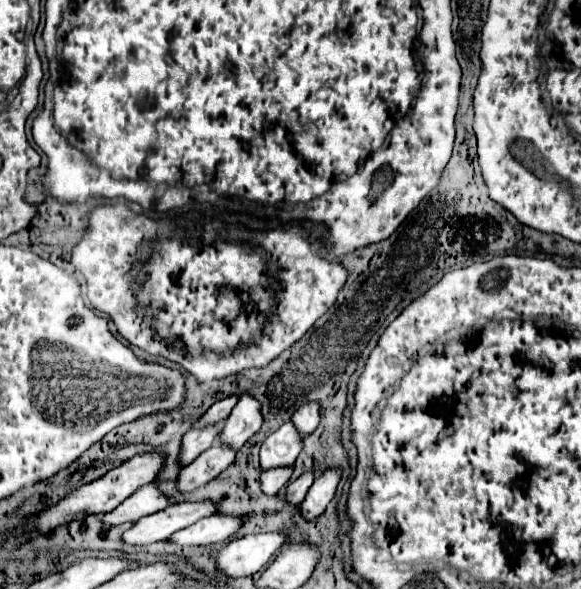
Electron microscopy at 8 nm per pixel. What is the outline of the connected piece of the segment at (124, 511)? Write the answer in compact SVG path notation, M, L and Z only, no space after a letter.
M143 486L141 490L137 490L137 494L131 494L129 498L125 498L125 502L121 502L117 508L113 508L111 512L99 514L101 522L105 524L123 524L123 522L137 522L139 518L153 514L157 510L167 508L169 502L159 494L157 486Z

